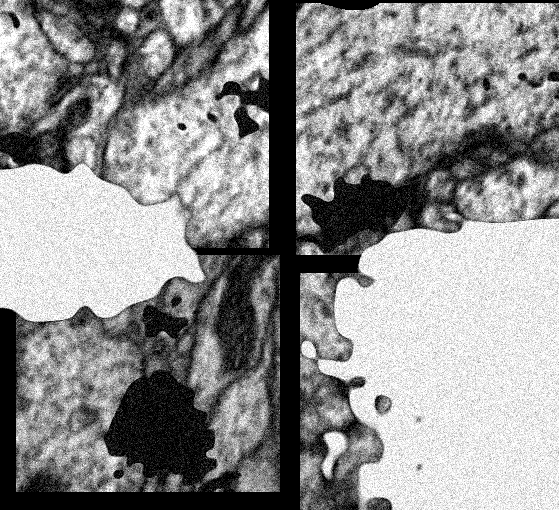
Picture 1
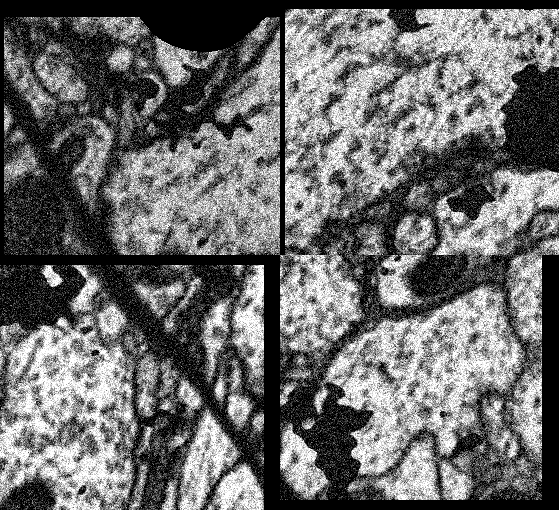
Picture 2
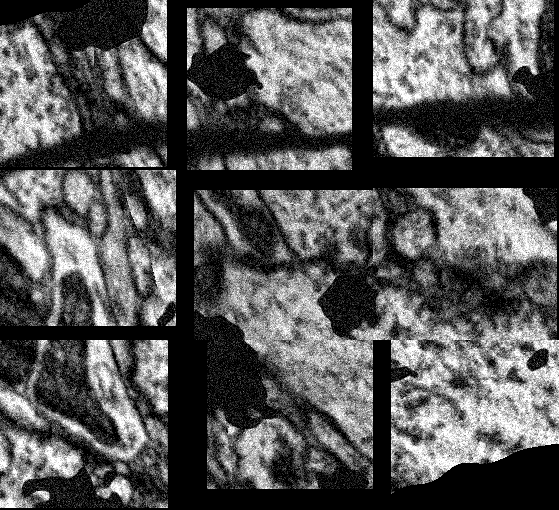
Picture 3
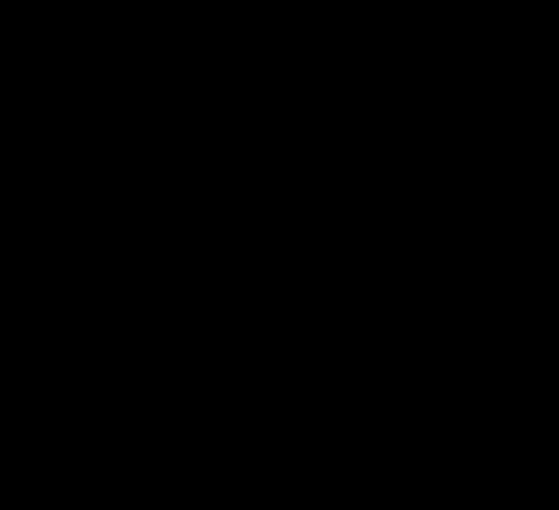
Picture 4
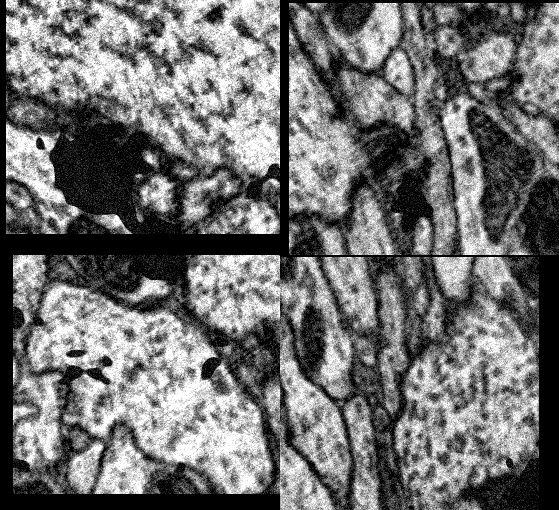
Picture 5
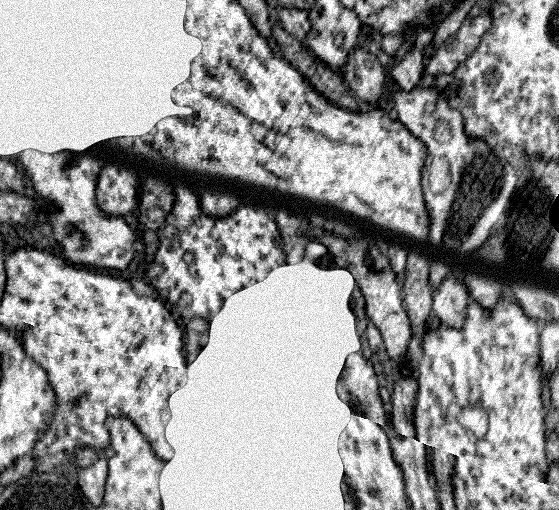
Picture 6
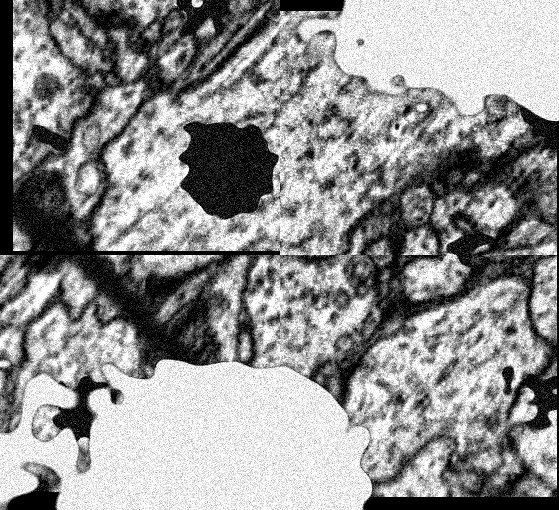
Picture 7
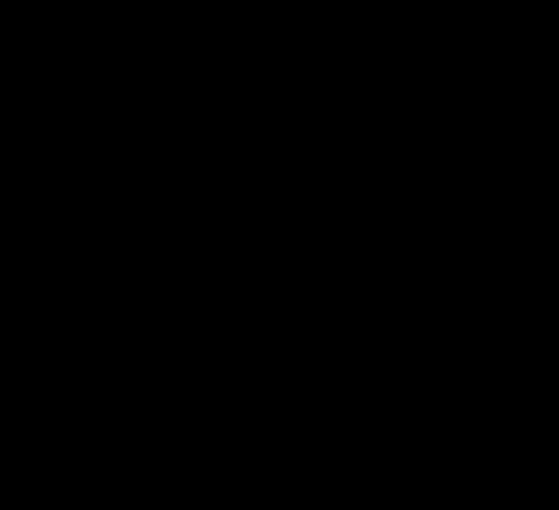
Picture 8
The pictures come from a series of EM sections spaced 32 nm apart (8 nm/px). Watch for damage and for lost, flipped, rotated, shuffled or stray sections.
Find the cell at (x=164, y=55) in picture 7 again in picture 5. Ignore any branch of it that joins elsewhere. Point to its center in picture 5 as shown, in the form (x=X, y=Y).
(x=398, y=71)

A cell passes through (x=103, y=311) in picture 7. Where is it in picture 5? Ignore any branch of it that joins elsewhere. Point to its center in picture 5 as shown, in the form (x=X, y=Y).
(x=434, y=323)

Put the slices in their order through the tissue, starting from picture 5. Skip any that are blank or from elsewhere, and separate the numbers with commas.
5, 3, 2, 1, 6, 7

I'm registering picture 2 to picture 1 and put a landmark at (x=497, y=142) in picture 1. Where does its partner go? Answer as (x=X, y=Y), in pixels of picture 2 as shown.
(x=481, y=151)

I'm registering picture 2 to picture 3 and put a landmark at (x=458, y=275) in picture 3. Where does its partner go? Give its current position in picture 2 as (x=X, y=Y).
(x=449, y=183)

